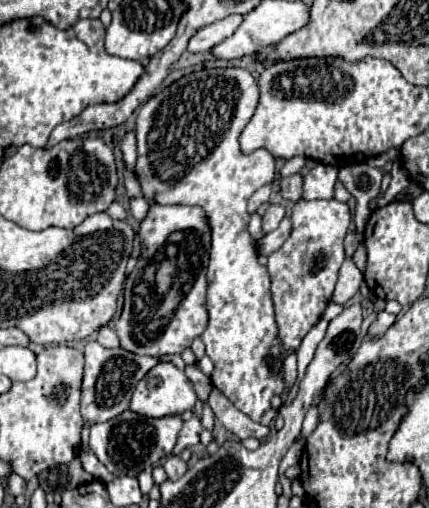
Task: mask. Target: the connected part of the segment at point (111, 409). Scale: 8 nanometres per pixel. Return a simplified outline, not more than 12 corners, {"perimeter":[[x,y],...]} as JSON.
{"perimeter":[[87,343],[81,415],[89,425],[129,409],[155,357]]}

